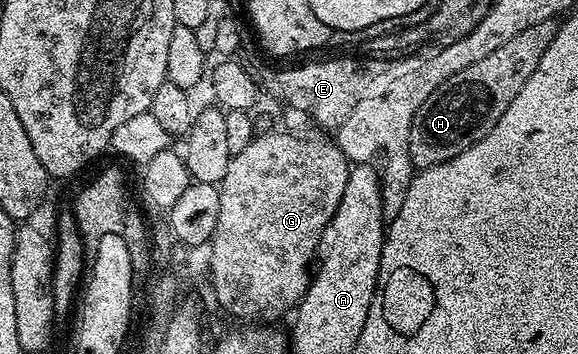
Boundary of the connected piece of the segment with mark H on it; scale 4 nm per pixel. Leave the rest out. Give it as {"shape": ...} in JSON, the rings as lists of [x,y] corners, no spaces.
{"shape":[[[555,19],[532,24],[525,31],[518,32],[508,43],[502,44],[497,51],[490,52],[485,59],[450,76],[445,84],[440,84],[430,94],[412,118],[408,141],[408,154],[417,171],[452,159],[473,146],[497,123],[531,73],[538,68],[543,53],[554,40],[558,26]]]}

